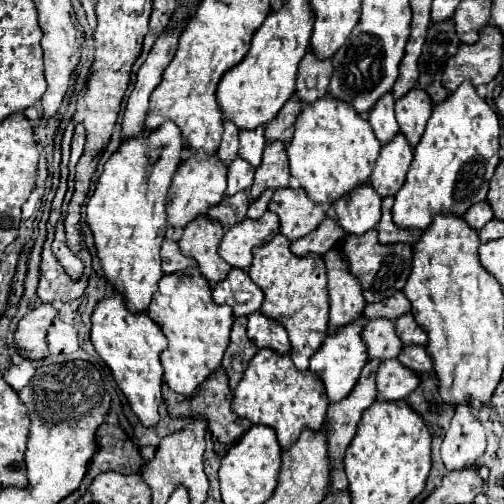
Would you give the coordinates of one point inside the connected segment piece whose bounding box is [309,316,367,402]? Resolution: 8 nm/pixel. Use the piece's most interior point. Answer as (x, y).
(342, 355)

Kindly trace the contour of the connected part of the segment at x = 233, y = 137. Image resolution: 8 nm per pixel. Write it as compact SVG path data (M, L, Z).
M225 120L225 124L223 124L223 138L221 138L221 146L219 146L219 158L225 162L225 164L229 164L235 156L237 156L237 152L239 152L239 138L237 138L237 134L239 134L239 128L235 128L235 124L231 124L229 120Z

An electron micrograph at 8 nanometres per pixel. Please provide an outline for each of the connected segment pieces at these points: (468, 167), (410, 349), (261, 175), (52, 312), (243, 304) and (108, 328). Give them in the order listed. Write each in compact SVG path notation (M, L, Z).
M461 84L447 96L447 100L435 104L427 128L413 150L413 162L405 176L405 184L395 194L395 224L399 228L425 230L437 214L451 212L463 216L467 212L467 224L481 230L493 218L485 196L489 180L499 164L499 134L499 116L471 84Z
M403 346L401 354L397 356L407 368L413 368L417 374L423 374L423 372L431 372L433 370L433 360L427 352L425 346Z
M281 140L269 142L263 152L263 162L255 172L255 182L251 186L251 196L259 198L261 192L267 188L277 190L281 186L289 184L289 164L287 164L287 154L285 154L285 144Z
M41 304L27 316L23 316L17 324L15 332L15 342L21 352L21 356L39 360L49 354L47 348L47 330L57 318L57 310L51 304Z
M233 268L225 280L213 288L213 300L217 304L229 304L235 316L249 316L263 304L263 290L255 286L249 274L241 268Z
M111 290L111 296L101 298L91 316L91 342L105 364L111 368L115 382L127 396L131 410L143 422L143 426L155 426L159 422L161 404L161 382L163 368L159 354L167 348L167 338L159 324L155 324L147 312L131 312L123 300L121 292Z

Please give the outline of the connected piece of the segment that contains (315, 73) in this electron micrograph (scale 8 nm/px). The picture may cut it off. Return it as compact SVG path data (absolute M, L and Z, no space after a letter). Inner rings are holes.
M311 50L307 56L303 56L299 64L299 76L297 76L297 96L301 102L315 102L317 98L327 94L329 80L331 80L331 58L321 60Z

